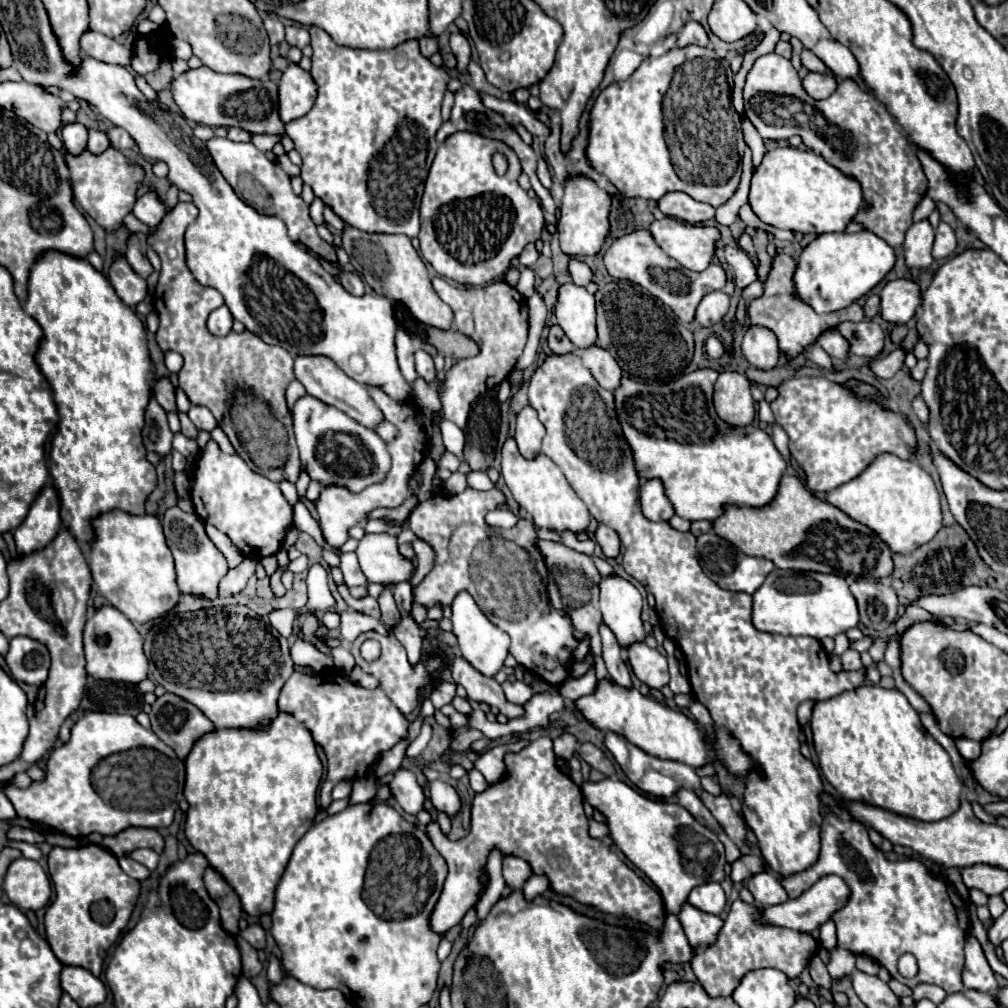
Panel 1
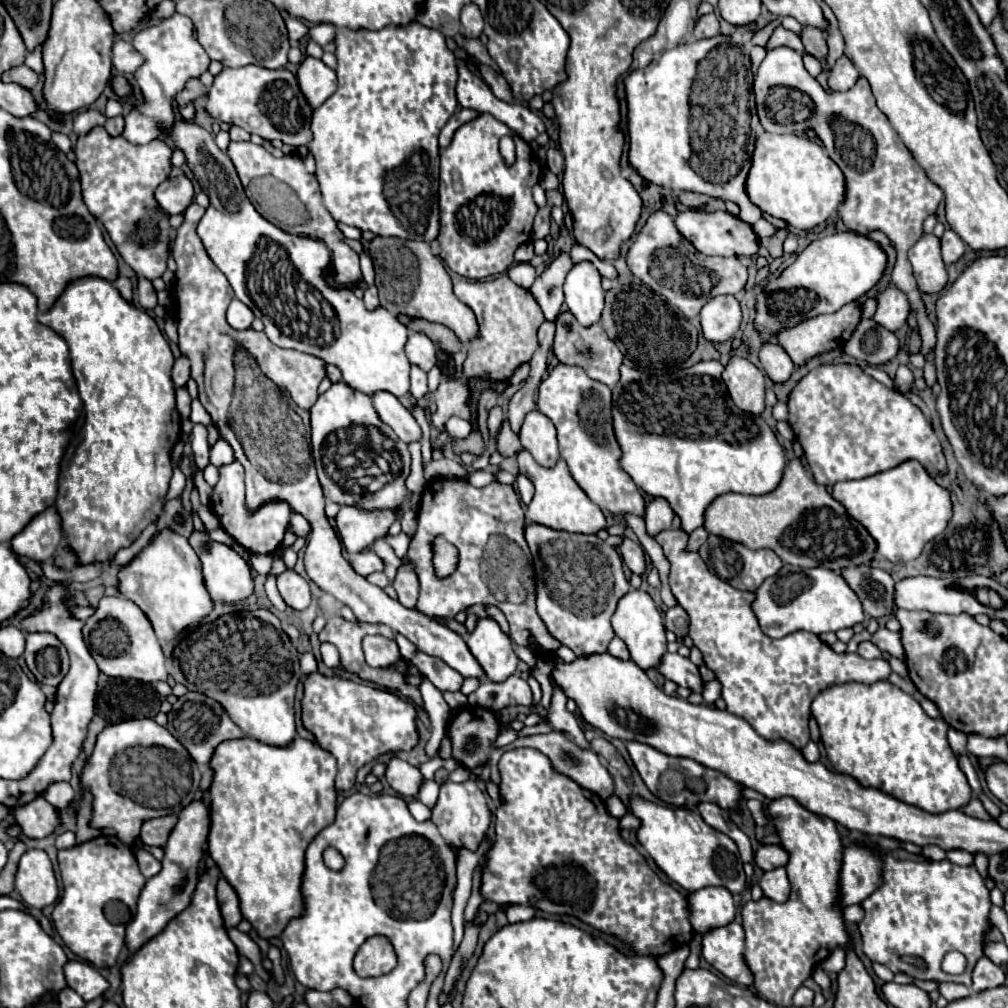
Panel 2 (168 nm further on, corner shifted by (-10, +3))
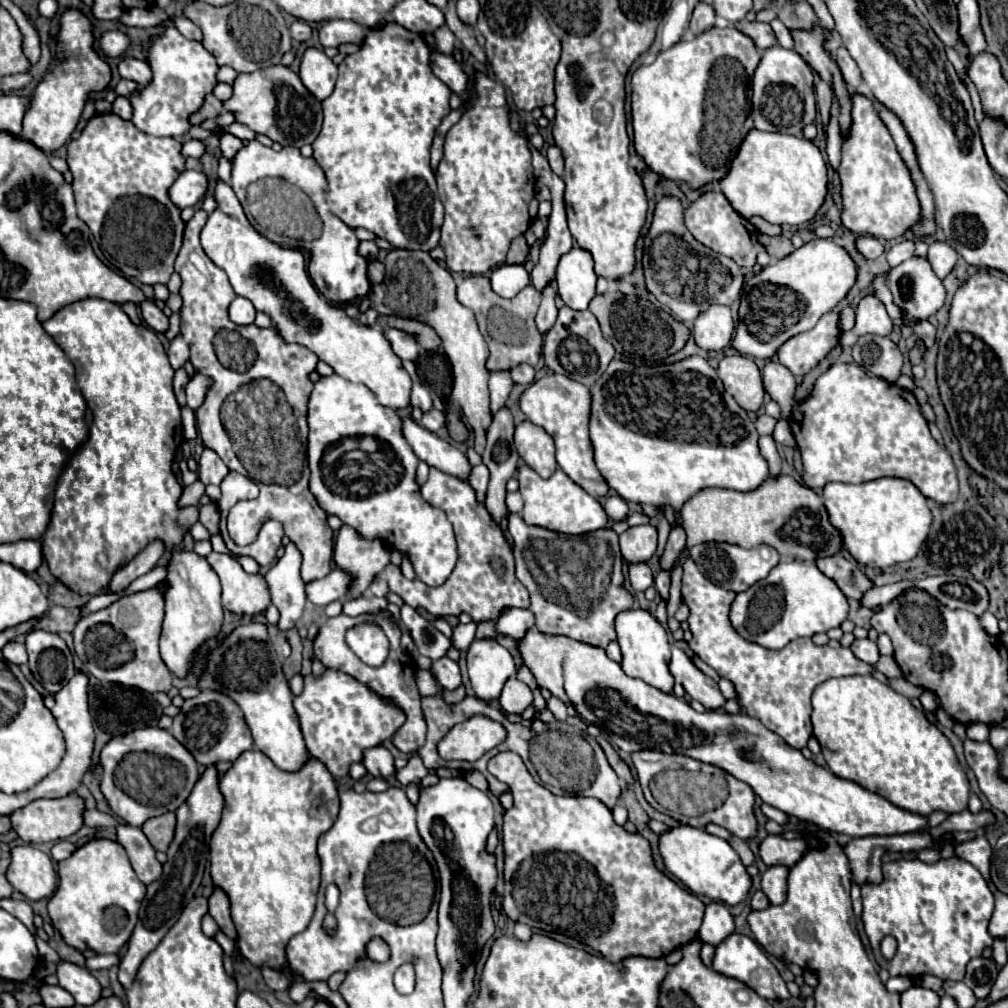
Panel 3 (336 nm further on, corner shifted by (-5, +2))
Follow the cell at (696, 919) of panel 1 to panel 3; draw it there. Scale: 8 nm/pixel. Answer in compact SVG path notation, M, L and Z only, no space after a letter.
M731 934L729 938L725 938L715 950L713 968L723 976L741 980L743 984L753 988L765 1000L787 1000L791 996L783 978L781 978L781 974L779 974L779 970L775 968L775 964L769 962L769 958L763 954L763 950L757 946L757 942L751 940L749 936Z

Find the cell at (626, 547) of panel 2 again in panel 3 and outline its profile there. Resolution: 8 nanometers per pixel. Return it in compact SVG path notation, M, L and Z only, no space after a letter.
M647 564L629 566L629 580L631 580L631 586L633 586L637 592L645 592L649 586L653 586L651 568L649 568Z

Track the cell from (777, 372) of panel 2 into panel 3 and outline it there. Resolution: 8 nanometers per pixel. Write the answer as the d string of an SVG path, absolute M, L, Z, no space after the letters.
M767 362L767 366L763 368L761 374L763 374L763 386L765 386L767 394L771 396L773 402L779 404L781 416L787 420L793 406L797 406L797 402L793 400L795 390L797 390L797 382L795 382L793 374L779 362Z

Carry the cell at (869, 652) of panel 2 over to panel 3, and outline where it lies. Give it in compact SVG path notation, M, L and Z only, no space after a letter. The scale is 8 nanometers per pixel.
M865 638L865 640L855 640L853 644L851 644L851 652L859 658L859 660L863 660L863 662L867 662L867 664L875 664L877 660L879 660L879 650L877 650L877 644L875 642L871 642L869 638Z

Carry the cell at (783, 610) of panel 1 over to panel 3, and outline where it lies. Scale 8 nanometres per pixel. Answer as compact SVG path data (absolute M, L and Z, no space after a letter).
M783 560L769 572L765 580L737 594L731 604L729 622L747 642L779 650L795 638L811 638L817 632L837 628L847 618L847 612L849 604L839 586L821 574L813 562Z

